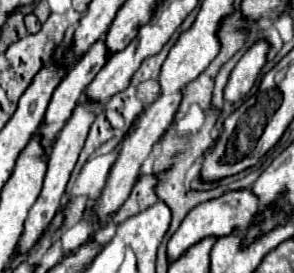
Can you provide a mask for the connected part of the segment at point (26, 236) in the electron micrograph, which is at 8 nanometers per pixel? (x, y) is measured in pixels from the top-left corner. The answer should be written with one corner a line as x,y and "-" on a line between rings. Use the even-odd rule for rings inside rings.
80,101
78,107
74,109
70,121
60,131
54,147
48,153
48,171
46,171
46,177
44,177
44,185
42,185
42,191
40,191
36,203
32,205
32,209
28,213
28,219
26,219
26,225
24,225
24,233
22,233
22,237
18,241
18,247
16,247
16,255
28,253
40,241
40,237
48,229
50,221
58,213
58,209
62,205
62,199
64,199
66,183
70,179
70,173
72,173
76,161
78,161
78,153
80,153
80,149
82,149
82,145
86,141
86,135
88,135
88,129
90,129
90,125
92,125
92,121
96,117
96,111
98,111
98,103
94,103
94,101

